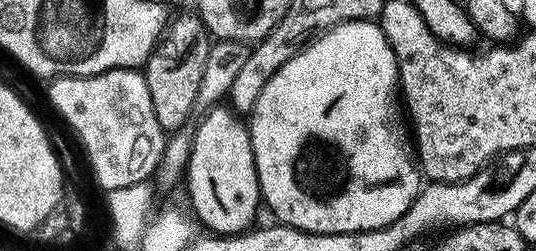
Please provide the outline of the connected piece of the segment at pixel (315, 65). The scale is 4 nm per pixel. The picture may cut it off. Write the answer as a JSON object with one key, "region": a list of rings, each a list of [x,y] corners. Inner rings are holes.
{"region":[[[344,20],[306,44],[273,75],[271,82],[267,82],[267,86],[263,86],[263,94],[259,94],[259,102],[255,102],[251,119],[247,127],[253,147],[255,170],[261,187],[261,198],[264,207],[266,209],[269,207],[277,215],[274,217],[282,224],[289,224],[304,232],[322,232],[323,234],[370,232],[376,228],[385,228],[400,218],[412,206],[413,199],[423,187],[423,173],[415,155],[415,144],[407,131],[407,124],[403,119],[403,108],[399,103],[397,59],[383,34],[380,23],[373,20]]]}

